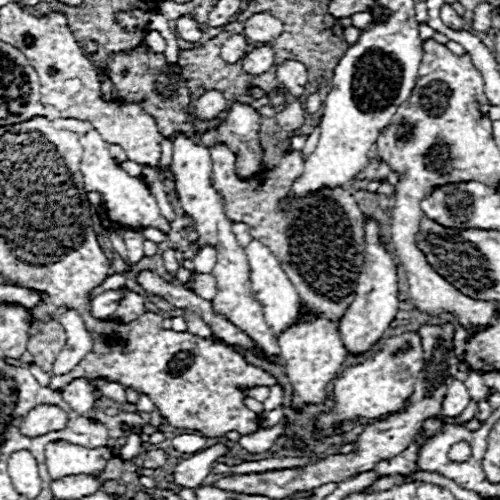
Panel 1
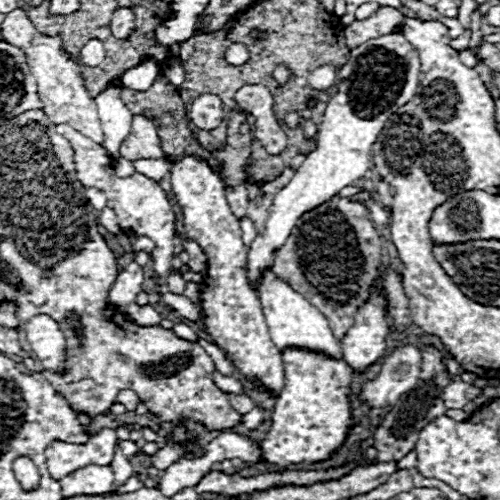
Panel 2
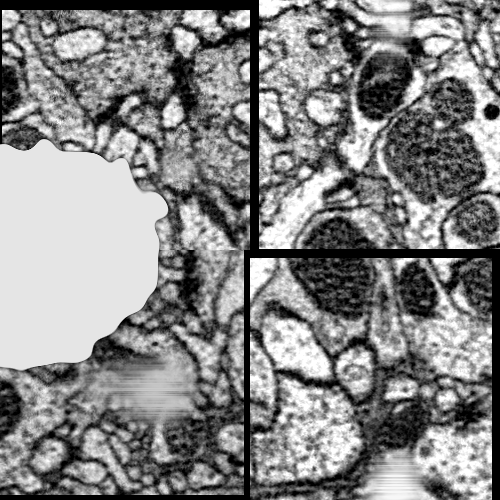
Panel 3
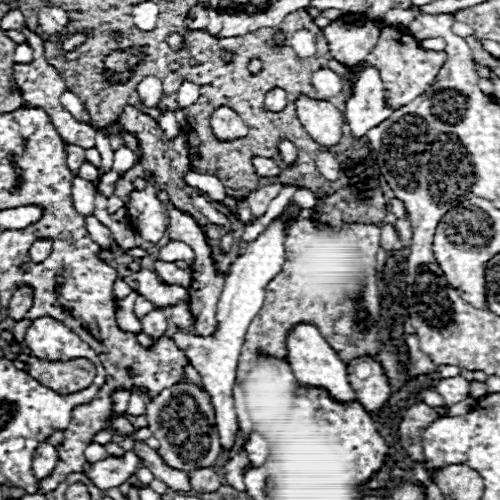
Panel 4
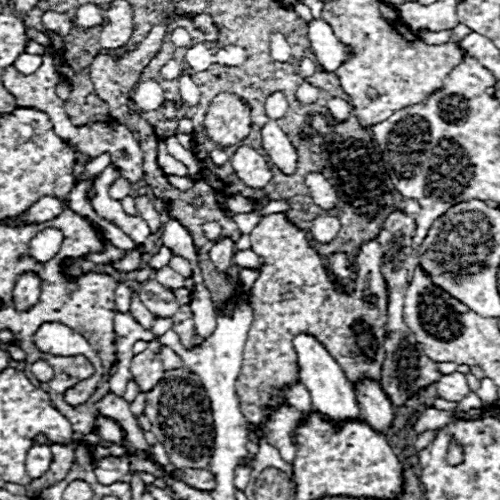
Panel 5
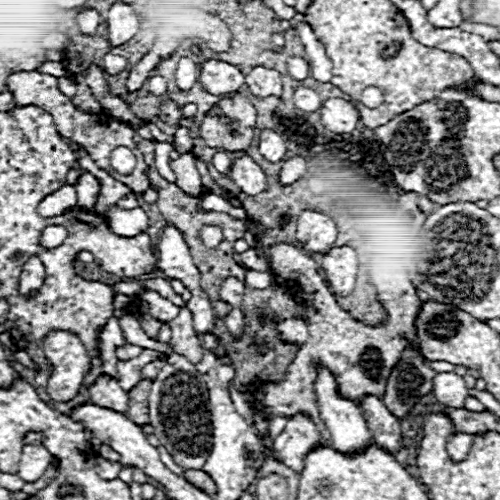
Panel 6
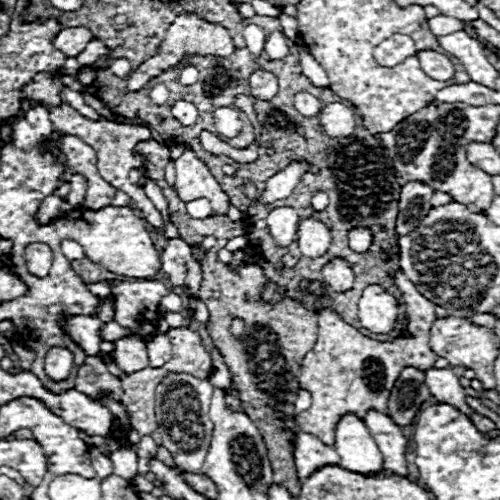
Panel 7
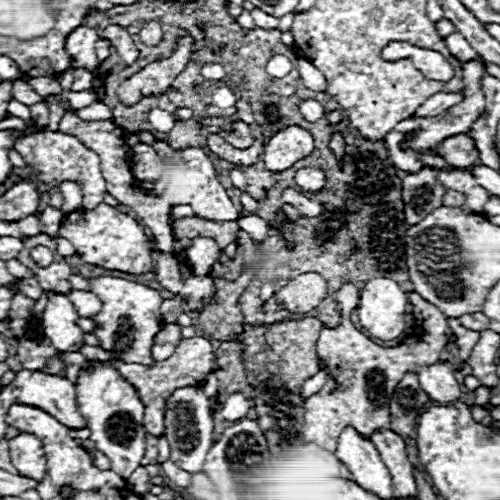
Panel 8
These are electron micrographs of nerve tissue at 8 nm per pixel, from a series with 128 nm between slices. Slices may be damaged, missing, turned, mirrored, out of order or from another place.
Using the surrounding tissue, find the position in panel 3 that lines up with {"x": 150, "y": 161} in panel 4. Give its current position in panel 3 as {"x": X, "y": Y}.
{"x": 152, "y": 170}

